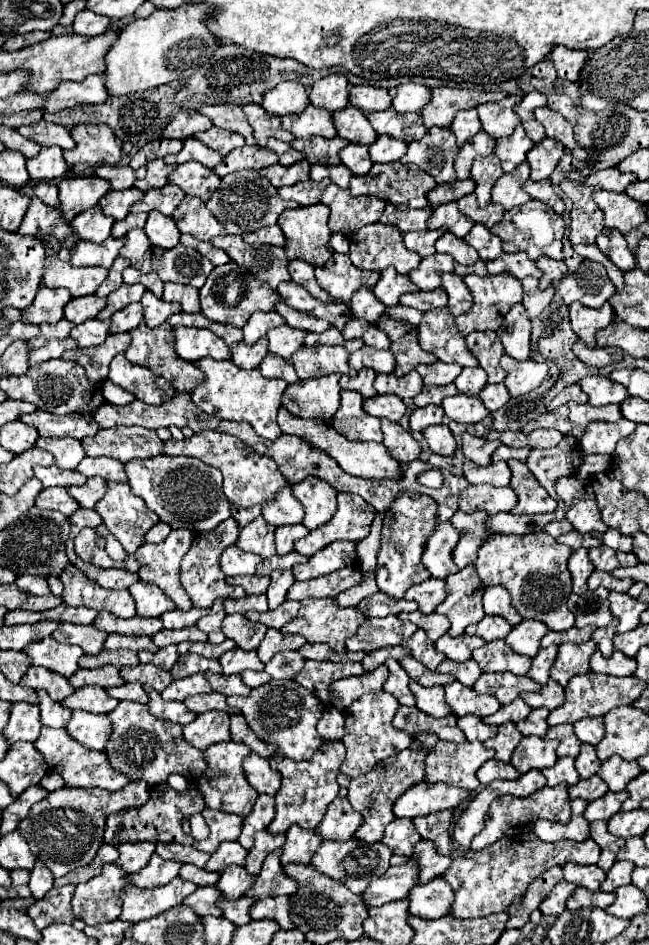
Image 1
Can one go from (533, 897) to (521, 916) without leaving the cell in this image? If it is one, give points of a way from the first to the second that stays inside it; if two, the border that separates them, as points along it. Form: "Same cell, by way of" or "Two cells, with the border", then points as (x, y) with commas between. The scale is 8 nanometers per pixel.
Same cell, by way of (526, 907)

